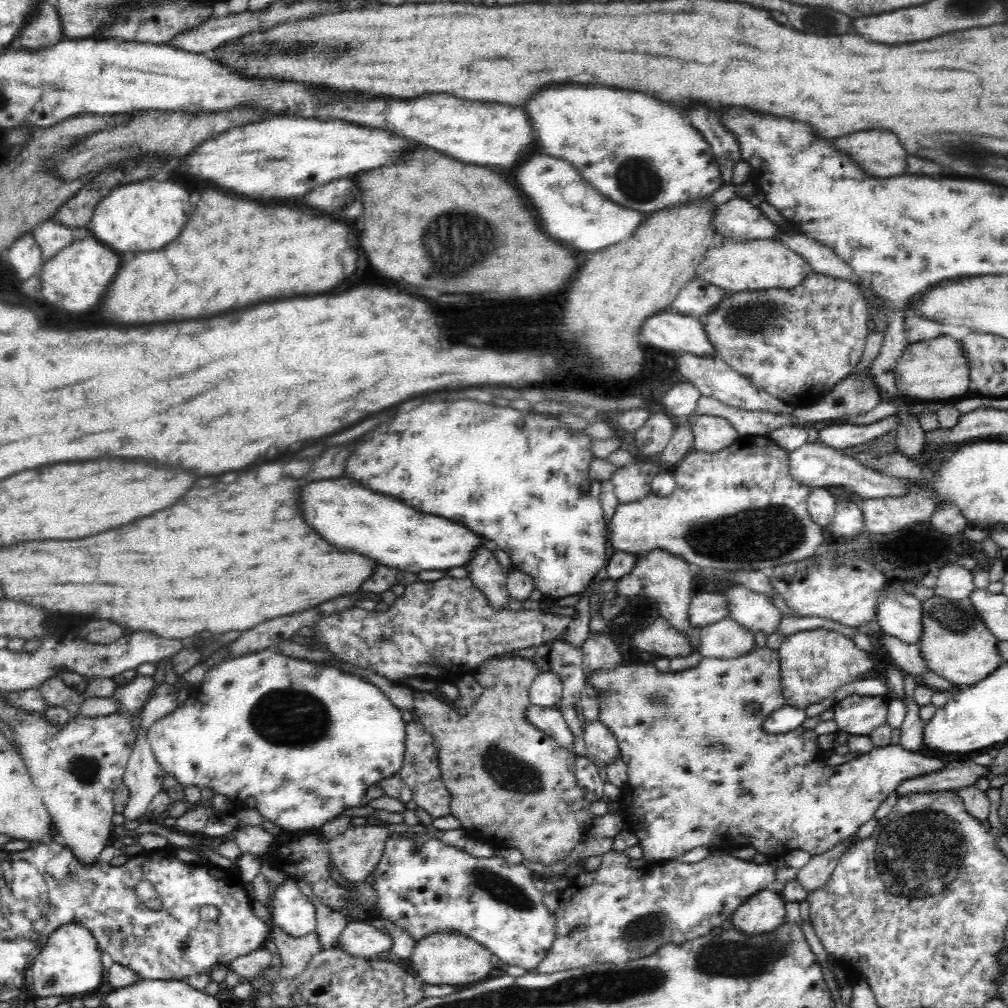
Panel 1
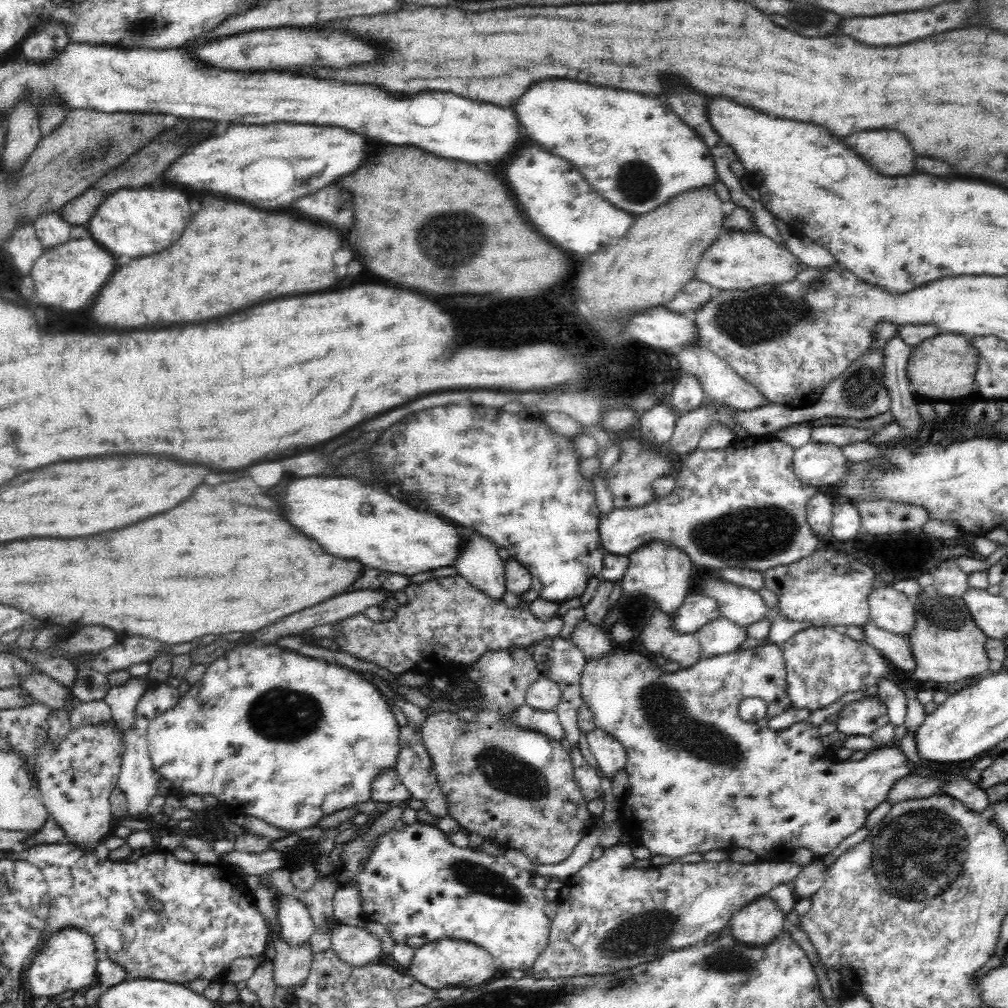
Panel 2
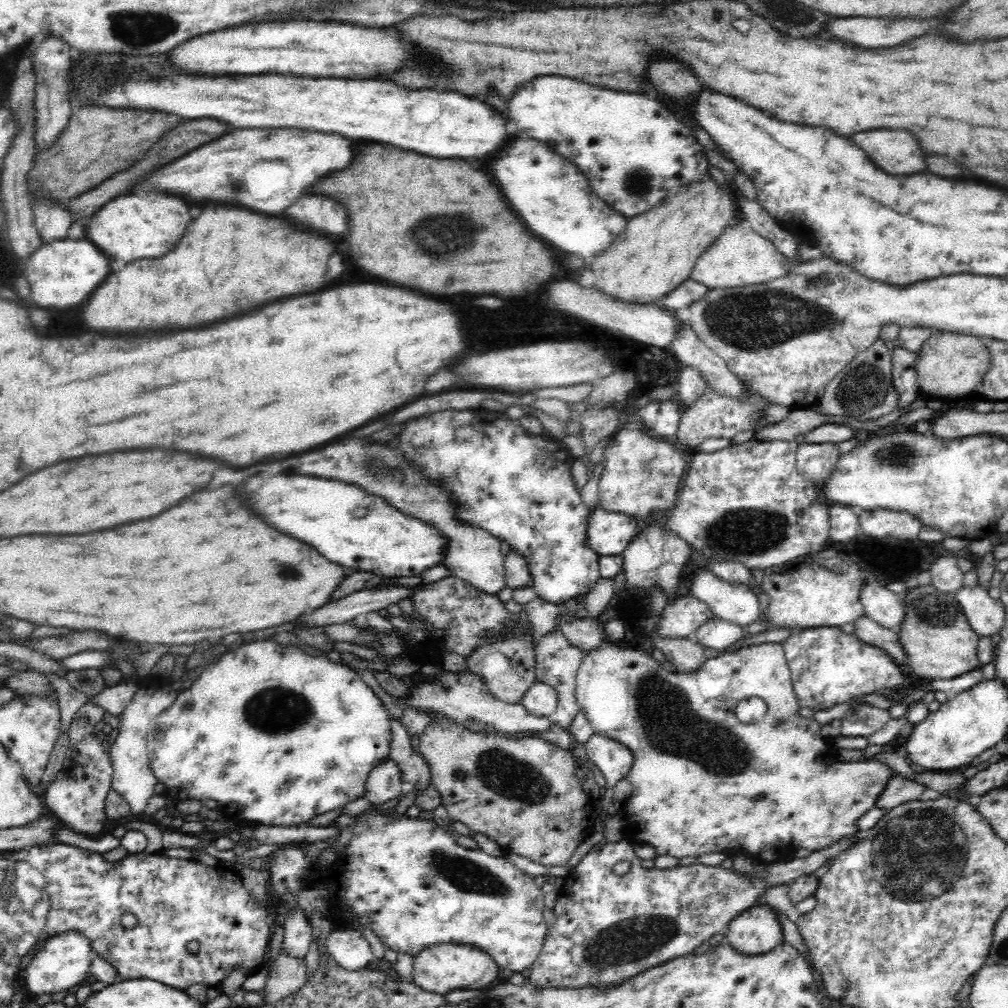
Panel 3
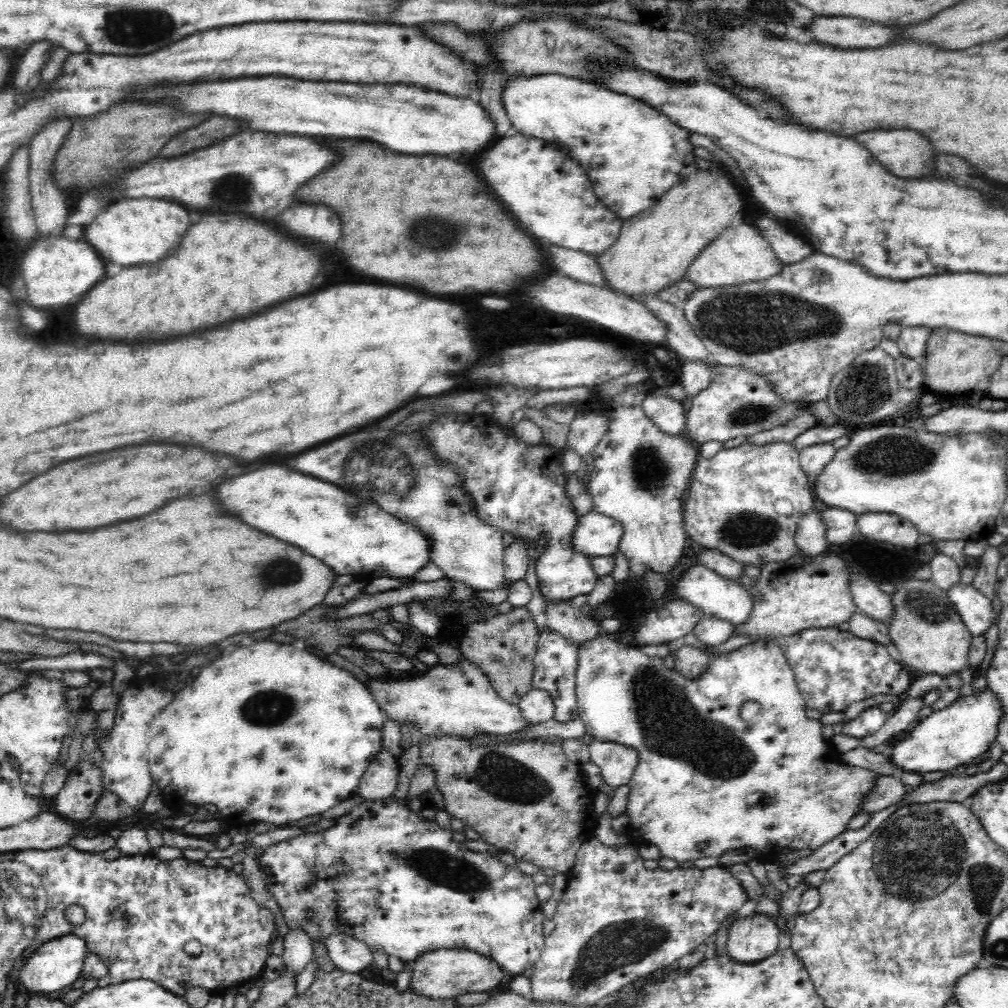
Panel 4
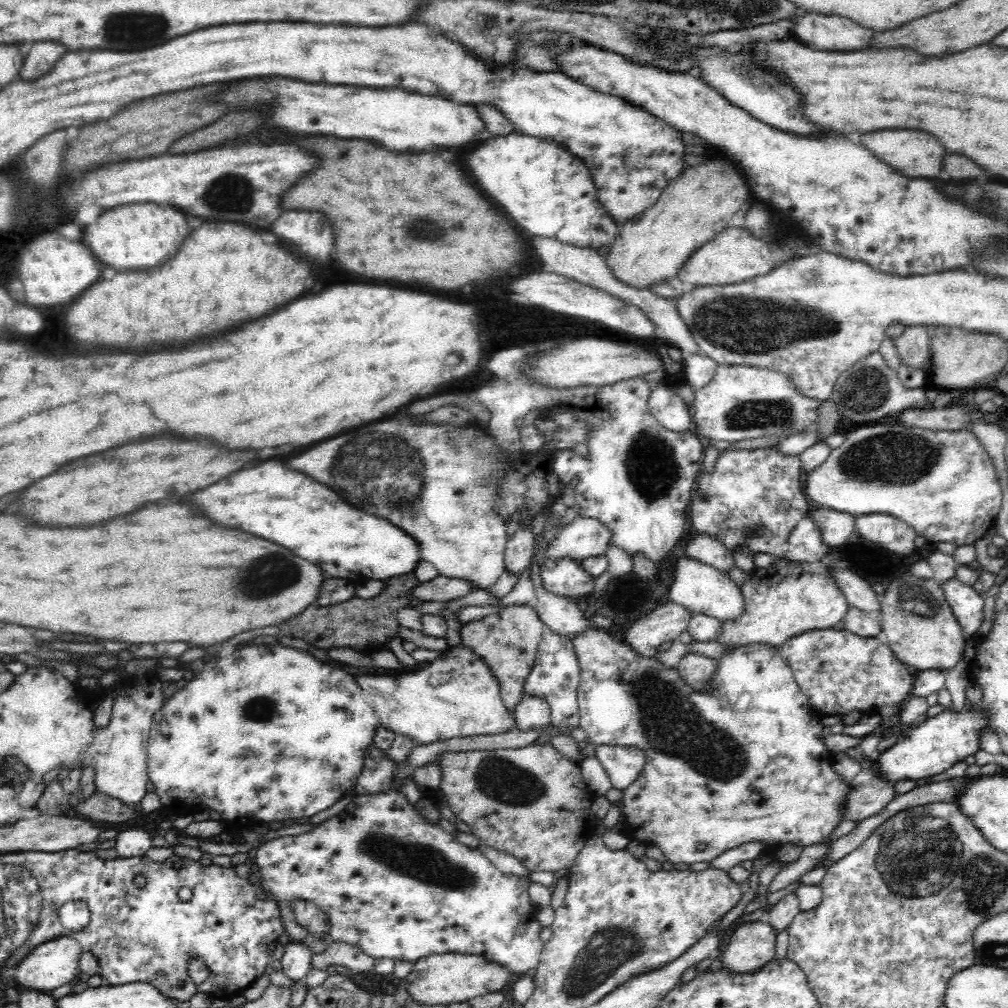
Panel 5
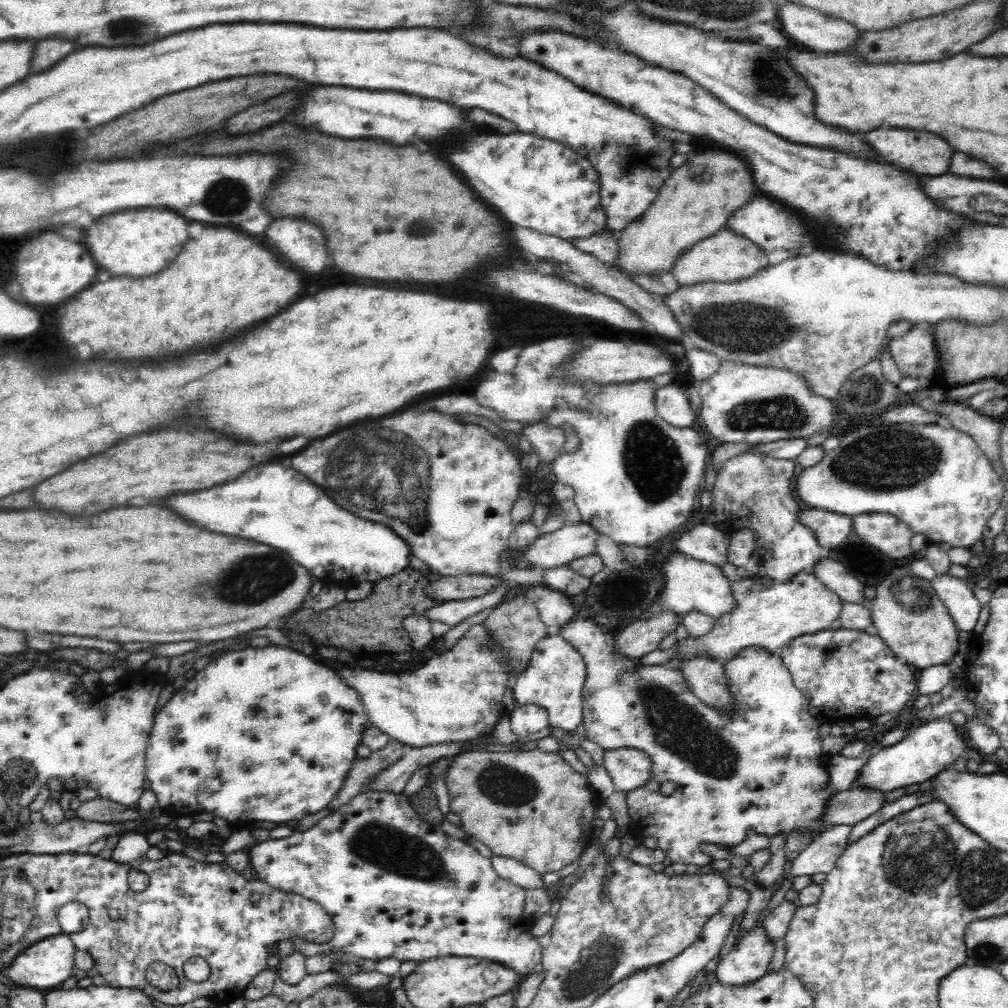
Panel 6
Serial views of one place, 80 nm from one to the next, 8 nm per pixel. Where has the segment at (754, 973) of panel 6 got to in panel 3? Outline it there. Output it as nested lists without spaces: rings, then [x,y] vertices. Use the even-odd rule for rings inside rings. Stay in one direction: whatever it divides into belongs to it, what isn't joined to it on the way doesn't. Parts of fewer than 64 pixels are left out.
[[[769,905],[753,907],[729,922],[725,941],[740,954],[766,954],[782,943],[780,927]]]

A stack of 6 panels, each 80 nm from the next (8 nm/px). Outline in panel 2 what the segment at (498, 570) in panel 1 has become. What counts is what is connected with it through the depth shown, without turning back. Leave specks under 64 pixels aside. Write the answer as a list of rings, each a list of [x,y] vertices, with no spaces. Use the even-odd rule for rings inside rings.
[[[459,528],[458,535],[462,544],[452,564],[456,574],[490,598],[501,600],[507,588],[505,560],[499,555],[499,547],[475,530]]]

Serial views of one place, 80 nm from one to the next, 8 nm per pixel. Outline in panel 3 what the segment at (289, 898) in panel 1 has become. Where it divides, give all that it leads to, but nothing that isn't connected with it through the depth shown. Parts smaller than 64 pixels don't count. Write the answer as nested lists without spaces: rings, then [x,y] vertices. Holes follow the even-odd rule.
[[[294,910],[286,915],[283,924],[283,952],[294,959],[305,960],[307,950],[311,945],[312,927],[306,921],[303,910]]]

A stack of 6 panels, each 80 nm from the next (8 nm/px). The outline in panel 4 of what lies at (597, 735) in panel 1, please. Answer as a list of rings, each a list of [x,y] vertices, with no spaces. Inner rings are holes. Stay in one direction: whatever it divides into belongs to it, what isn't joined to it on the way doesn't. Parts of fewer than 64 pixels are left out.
[[[594,739],[589,752],[591,761],[601,768],[605,783],[616,788],[627,785],[639,766],[638,751],[628,745]]]

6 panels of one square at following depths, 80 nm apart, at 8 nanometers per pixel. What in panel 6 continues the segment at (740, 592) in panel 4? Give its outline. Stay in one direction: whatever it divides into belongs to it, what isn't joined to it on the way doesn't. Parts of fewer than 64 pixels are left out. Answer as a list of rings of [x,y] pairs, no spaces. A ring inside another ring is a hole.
[[[673,552],[661,562],[660,571],[664,578],[663,590],[659,596],[667,610],[682,615],[690,610],[698,610],[708,616],[718,618],[734,608],[734,597],[724,573],[714,563]]]

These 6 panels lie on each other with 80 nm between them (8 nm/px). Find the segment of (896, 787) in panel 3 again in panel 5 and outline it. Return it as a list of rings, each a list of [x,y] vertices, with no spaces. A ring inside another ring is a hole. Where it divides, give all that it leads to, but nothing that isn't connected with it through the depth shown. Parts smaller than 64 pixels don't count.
[[[875,776],[848,790],[840,820],[860,822],[882,810],[894,797],[894,785]]]

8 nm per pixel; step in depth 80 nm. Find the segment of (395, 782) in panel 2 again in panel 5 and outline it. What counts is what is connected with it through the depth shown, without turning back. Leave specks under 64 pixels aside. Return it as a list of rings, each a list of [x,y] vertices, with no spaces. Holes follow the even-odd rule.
[[[370,743],[370,748],[366,748],[363,769],[355,784],[354,794],[378,794],[390,791],[392,788],[390,778],[395,765],[384,755],[384,751]]]

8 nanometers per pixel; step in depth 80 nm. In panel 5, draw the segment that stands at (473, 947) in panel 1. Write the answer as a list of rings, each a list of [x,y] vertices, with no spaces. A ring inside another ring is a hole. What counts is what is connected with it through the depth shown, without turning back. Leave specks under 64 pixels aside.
[[[446,953],[419,958],[406,978],[405,988],[409,998],[424,1006],[448,1006],[454,1003],[469,1002],[473,998],[504,990],[512,973],[484,957]]]

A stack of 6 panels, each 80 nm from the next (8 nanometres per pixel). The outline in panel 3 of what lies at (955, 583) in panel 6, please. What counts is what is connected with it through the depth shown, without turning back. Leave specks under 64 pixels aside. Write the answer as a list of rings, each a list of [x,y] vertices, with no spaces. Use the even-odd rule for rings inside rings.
[[[982,587],[958,588],[953,594],[968,625],[978,637],[990,637],[1004,624],[1004,605],[994,600]]]

